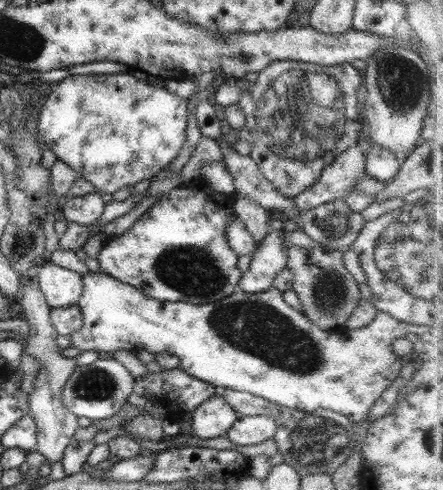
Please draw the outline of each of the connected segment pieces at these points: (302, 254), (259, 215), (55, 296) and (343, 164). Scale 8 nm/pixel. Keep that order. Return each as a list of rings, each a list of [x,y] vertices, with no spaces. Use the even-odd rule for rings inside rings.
[[[301,229],[285,231],[280,236],[285,253],[285,269],[292,274],[292,290],[297,295],[301,313],[317,328],[330,331],[344,326],[345,321],[358,307],[360,296],[357,283],[343,266],[342,252],[324,248],[311,240]]]
[[[233,192],[231,196],[234,216],[241,221],[245,230],[251,235],[254,246],[259,246],[262,238],[270,231],[267,212],[258,204],[247,201],[245,197]]]
[[[46,257],[39,263],[37,286],[49,308],[76,305],[83,290],[79,273],[55,265]]]
[[[352,144],[351,148],[338,154],[333,162],[323,167],[315,184],[295,196],[294,205],[301,212],[336,199],[344,199],[365,175],[364,164],[360,148],[357,144]]]

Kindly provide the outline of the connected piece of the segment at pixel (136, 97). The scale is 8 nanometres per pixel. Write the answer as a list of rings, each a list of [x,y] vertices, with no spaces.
[[[87,74],[87,75],[68,75],[61,82],[56,82],[46,87],[45,102],[38,113],[37,129],[39,137],[42,137],[43,142],[46,144],[49,150],[56,156],[56,160],[66,164],[71,170],[75,171],[79,178],[89,182],[94,187],[94,193],[112,194],[118,191],[120,188],[133,186],[137,182],[146,179],[152,179],[156,172],[169,164],[170,160],[173,160],[183,142],[185,140],[186,130],[186,99],[181,99],[175,94],[171,94],[170,91],[165,90],[163,86],[159,84],[147,84],[141,82],[126,74]]]

